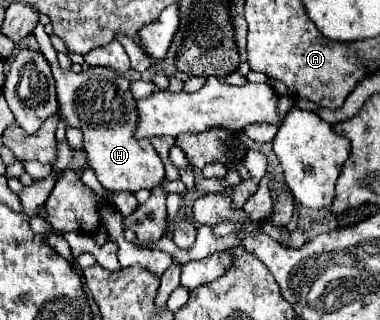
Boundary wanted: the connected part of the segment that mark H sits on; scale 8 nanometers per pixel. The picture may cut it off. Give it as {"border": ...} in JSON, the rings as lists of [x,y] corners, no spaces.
{"border":[[[56,60],[50,62],[54,80],[56,80],[56,92],[58,92],[58,102],[60,110],[64,112],[66,124],[68,126],[80,126],[84,132],[84,150],[88,156],[88,166],[94,168],[98,182],[110,190],[110,192],[138,192],[142,188],[152,190],[152,186],[158,186],[164,180],[164,162],[160,160],[158,152],[150,144],[150,140],[136,140],[134,130],[136,130],[136,100],[130,94],[130,82],[126,76],[112,68],[88,68],[86,72],[74,74],[72,70],[62,70]]]}

